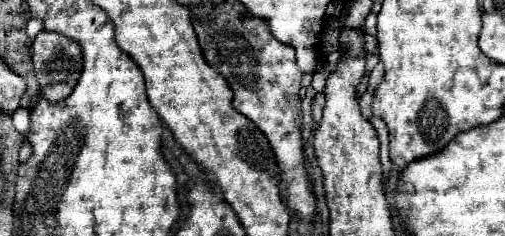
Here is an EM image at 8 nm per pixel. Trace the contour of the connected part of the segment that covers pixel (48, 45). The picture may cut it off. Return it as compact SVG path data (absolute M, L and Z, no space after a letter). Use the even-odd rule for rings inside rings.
M41 31L35 37L33 45L31 45L31 53L33 53L35 71L39 71L41 75L47 75L47 79L49 79L49 83L39 83L43 97L49 99L49 101L63 101L63 99L67 99L71 95L73 87L77 85L79 75L83 71L83 51L81 51L79 43L69 39L69 37L57 35L57 33ZM53 67L57 67L57 69L53 69Z

